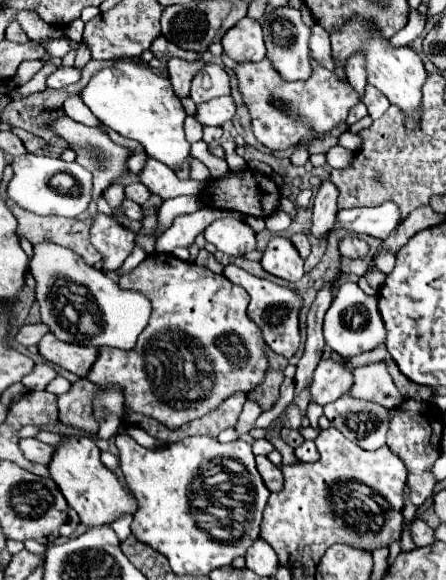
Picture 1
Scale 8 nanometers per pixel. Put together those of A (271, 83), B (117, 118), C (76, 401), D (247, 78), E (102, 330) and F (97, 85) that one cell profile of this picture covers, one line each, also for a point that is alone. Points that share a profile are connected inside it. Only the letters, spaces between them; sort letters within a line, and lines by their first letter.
A D
B F
C
E

